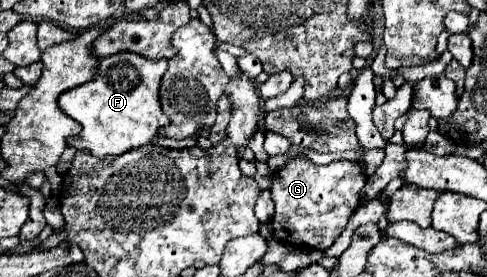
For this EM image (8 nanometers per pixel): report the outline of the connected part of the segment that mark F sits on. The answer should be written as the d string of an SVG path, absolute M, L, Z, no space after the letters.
M132 51L102 57L98 73L92 81L64 91L58 99L60 109L82 125L82 131L77 136L67 139L68 145L74 145L76 149L88 149L94 157L120 155L128 149L150 145L156 137L156 131L170 123L158 101L158 87L166 67L166 59L152 61Z

